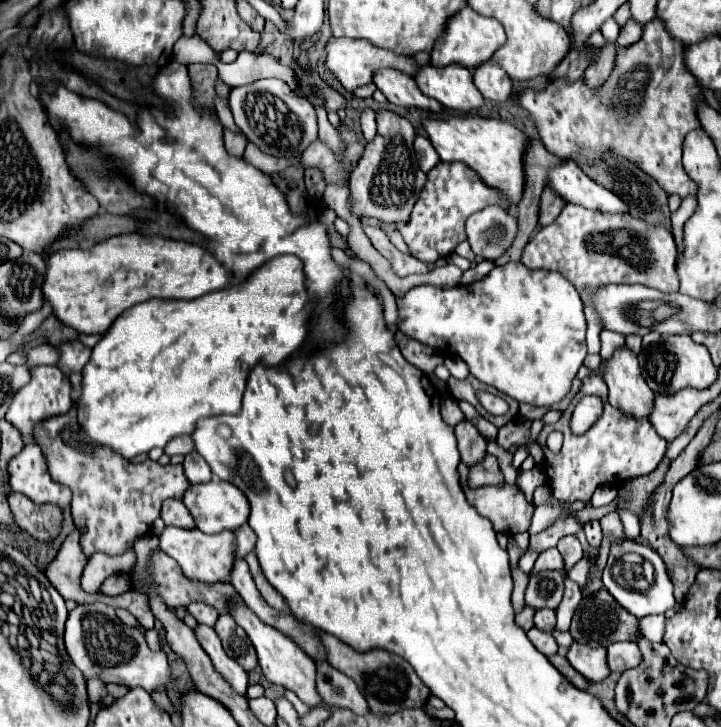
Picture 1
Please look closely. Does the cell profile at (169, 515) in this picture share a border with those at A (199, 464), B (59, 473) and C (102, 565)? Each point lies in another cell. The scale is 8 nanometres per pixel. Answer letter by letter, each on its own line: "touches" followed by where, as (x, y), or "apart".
A: apart
B: touches (167, 499)
C: apart

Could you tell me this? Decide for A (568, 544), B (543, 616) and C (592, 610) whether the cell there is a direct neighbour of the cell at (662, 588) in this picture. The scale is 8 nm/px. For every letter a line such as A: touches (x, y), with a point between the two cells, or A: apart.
A: apart
B: apart
C: touches (620, 603)

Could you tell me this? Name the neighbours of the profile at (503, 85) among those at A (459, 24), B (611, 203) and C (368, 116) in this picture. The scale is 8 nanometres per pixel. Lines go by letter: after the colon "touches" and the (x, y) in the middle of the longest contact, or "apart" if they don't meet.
A: touches (481, 65)
B: apart
C: apart

